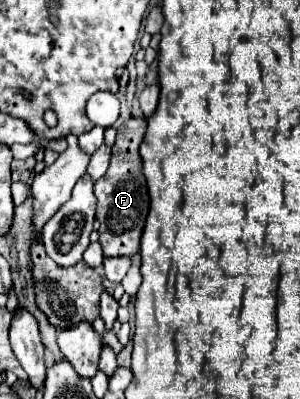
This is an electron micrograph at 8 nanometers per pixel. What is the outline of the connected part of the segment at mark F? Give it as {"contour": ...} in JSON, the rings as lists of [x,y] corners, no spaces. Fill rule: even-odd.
{"contour":[[[129,118],[117,128],[109,170],[101,180],[95,182],[95,196],[99,200],[97,220],[101,222],[99,244],[103,246],[103,256],[133,256],[139,252],[145,218],[149,214],[149,190],[147,180],[143,178],[143,160],[139,154],[139,144],[145,136],[145,130],[145,118]]]}

